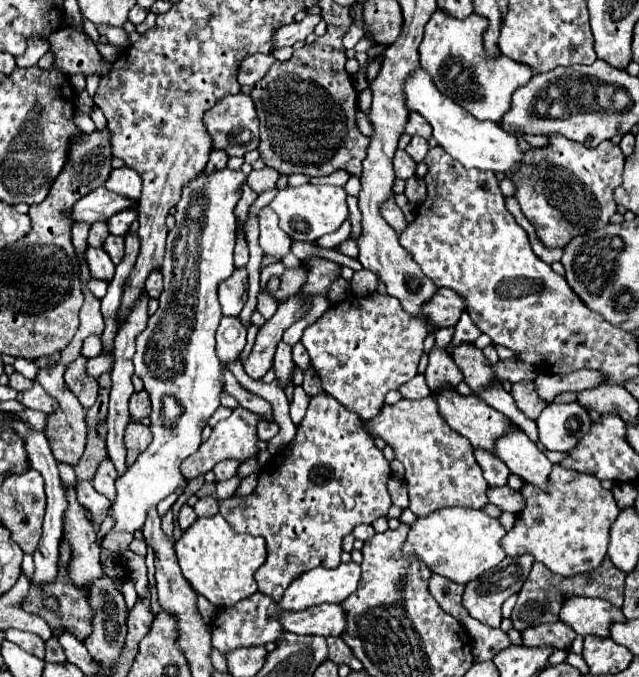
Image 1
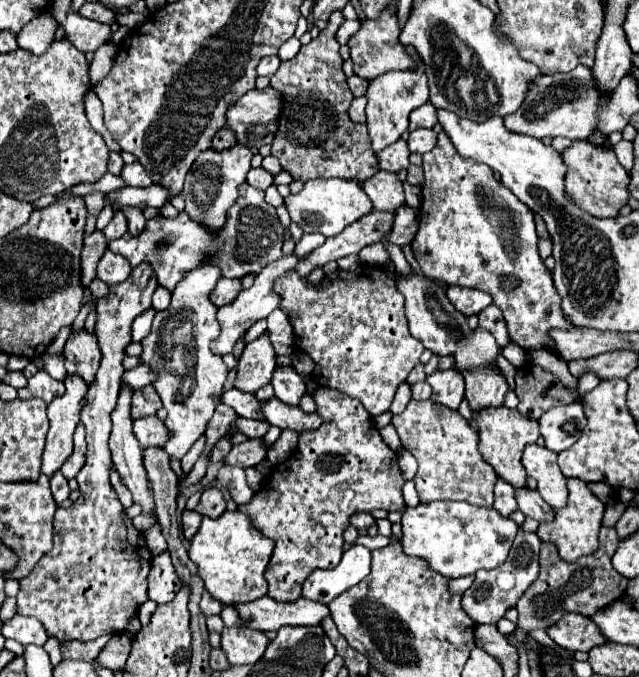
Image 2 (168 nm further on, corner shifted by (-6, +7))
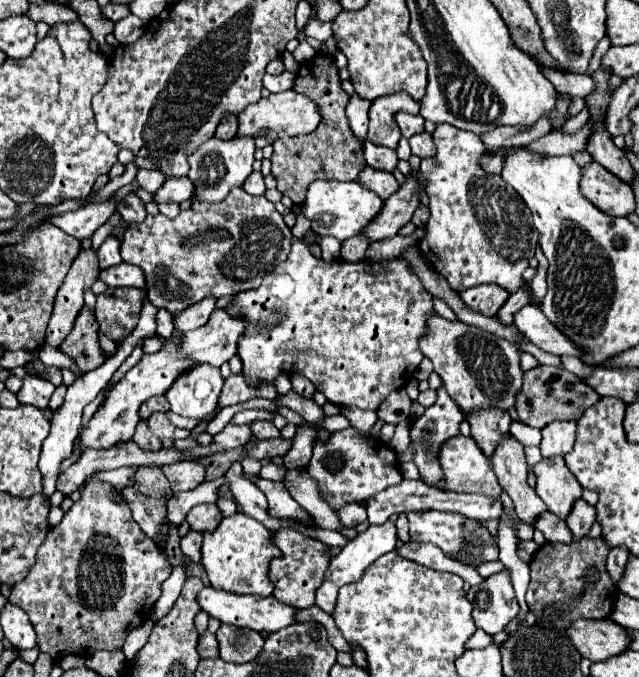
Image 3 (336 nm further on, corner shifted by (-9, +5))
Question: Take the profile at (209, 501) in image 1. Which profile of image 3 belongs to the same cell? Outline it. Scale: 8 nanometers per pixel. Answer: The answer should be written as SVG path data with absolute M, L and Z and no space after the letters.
M215 503L197 505L187 513L187 523L195 531L215 531L215 527L219 525L221 519L223 519L223 515Z

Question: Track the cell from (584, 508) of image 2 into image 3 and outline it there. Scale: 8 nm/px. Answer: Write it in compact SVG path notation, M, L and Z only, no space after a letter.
M577 499L565 521L573 533L573 541L579 541L587 537L587 533L591 531L591 525L595 523L595 507L589 505L585 499Z

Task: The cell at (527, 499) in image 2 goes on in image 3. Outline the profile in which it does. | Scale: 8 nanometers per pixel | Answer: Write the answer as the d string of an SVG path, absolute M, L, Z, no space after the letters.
M545 511L543 515L539 515L539 519L535 519L535 529L539 529L547 541L557 541L557 543L571 543L573 535L565 523L565 519L559 519L557 515L551 515L549 511Z

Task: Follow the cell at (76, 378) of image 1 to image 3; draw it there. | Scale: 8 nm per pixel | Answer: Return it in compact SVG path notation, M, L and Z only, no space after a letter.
M89 307L81 309L71 333L59 349L71 357L83 373L97 369L107 359L99 345L99 325L95 323L95 313Z

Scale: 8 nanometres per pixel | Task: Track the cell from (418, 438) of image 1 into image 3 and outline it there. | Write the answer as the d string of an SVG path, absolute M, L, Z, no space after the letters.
M457 435L457 437L447 439L439 447L437 461L439 461L441 471L443 471L443 479L437 483L439 489L457 491L457 493L481 493L481 495L491 497L491 499L499 499L501 497L503 489L497 483L493 467L489 463L489 459L483 455L483 451L479 451L479 445L471 437Z

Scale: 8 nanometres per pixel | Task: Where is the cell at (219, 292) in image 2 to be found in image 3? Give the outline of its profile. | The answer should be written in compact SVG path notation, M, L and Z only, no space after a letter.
M207 297L203 301L187 307L179 317L175 317L175 327L179 331L191 331L191 329L197 329L197 327L205 325L209 315L215 309L215 303L217 303L215 297Z

